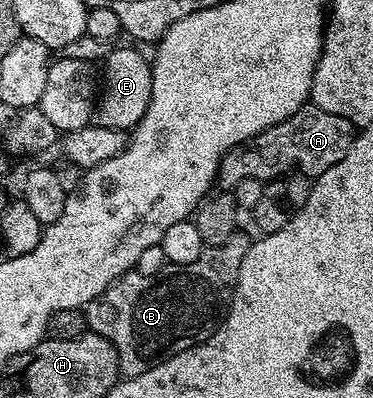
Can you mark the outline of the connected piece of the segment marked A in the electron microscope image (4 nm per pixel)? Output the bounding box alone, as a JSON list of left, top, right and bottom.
[220,107,352,187]

